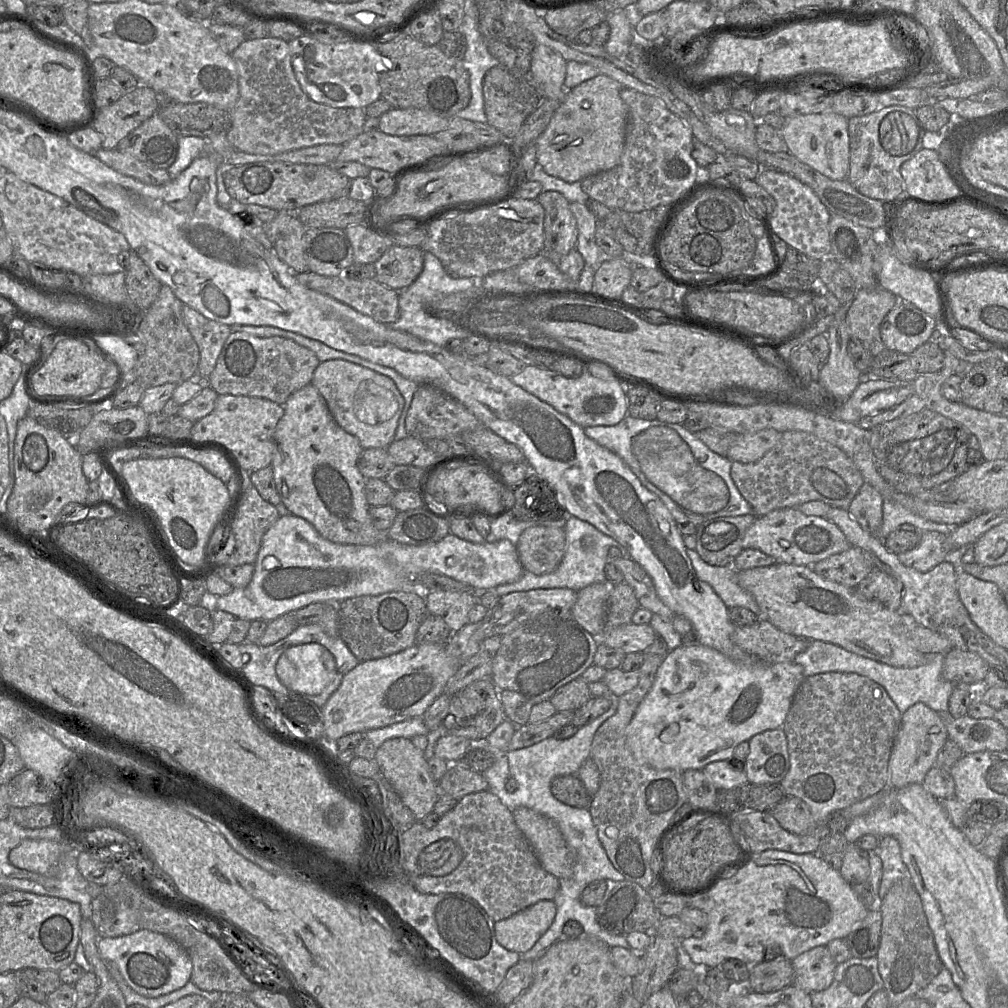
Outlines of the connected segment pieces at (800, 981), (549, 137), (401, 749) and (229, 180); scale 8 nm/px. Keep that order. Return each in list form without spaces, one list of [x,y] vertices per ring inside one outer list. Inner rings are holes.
[[[827,946],[814,947],[792,960],[793,984],[808,992],[827,989],[834,979],[836,966]]]
[[[599,74],[565,92],[560,107],[536,140],[537,164],[547,174],[572,183],[618,165],[628,123],[628,108],[620,95],[622,88],[618,81]]]
[[[397,737],[385,741],[376,749],[375,761],[381,777],[397,792],[403,804],[411,810],[417,821],[422,821],[433,812],[440,796],[438,783],[431,776],[423,752],[412,743],[411,739]]]
[[[257,161],[231,165],[223,178],[232,199],[243,204],[268,207],[280,213],[297,213],[310,204],[348,197],[351,189],[351,180],[337,172],[332,165]]]

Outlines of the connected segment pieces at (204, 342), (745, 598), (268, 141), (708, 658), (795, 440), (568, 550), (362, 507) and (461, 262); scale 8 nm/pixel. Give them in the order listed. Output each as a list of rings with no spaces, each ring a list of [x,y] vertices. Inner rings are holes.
[[[182,305],[184,324],[194,338],[200,353],[198,374],[208,378],[213,372],[231,327],[210,320],[188,305]]]
[[[686,549],[686,552],[697,577],[708,583],[728,608],[744,607],[760,617],[761,611],[754,597],[739,586],[738,570],[733,565],[713,566],[703,561],[695,550]]]
[[[267,37],[245,39],[232,53],[239,79],[239,98],[230,112],[226,137],[236,150],[276,155],[290,150],[344,143],[364,131],[365,108],[335,108],[314,102],[301,88],[292,67],[289,43]]]
[[[695,639],[685,640],[679,647],[669,650],[651,689],[626,728],[626,743],[633,757],[659,770],[672,769],[681,773],[689,769],[703,770],[711,762],[733,759],[735,747],[754,735],[782,728],[795,693],[805,678],[803,668],[795,661],[769,664],[752,659],[749,663],[735,662]]]
[[[802,431],[781,433],[779,442],[756,462],[732,461],[730,475],[743,498],[751,506],[755,517],[766,515],[776,509],[797,507],[809,501],[822,501],[831,507],[847,510],[864,483],[858,468],[841,449]]]
[[[568,515],[564,531],[566,536],[564,556],[559,566],[553,572],[535,575],[524,571],[519,580],[495,587],[497,594],[502,596],[512,592],[551,588],[567,588],[579,592],[592,584],[607,583],[604,566],[608,562],[608,552],[610,548],[612,548],[611,543],[619,549],[623,546],[613,538],[599,531],[590,523],[573,515]]]
[[[312,384],[291,394],[283,407],[284,415],[273,435],[271,466],[276,489],[288,511],[308,521],[323,538],[334,543],[368,546],[387,540],[387,532],[376,529],[369,514],[366,479],[357,466],[364,450],[358,438],[336,423]]]
[[[513,198],[489,208],[434,221],[427,227],[427,235],[420,248],[434,254],[453,277],[482,278],[497,271],[515,268],[526,259],[543,253],[544,217],[544,208],[537,199]]]

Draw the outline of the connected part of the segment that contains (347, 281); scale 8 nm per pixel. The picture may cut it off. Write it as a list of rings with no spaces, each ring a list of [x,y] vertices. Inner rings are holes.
[[[312,271],[296,273],[297,280],[306,287],[328,295],[377,322],[393,324],[399,318],[399,293],[386,287],[377,279],[356,280],[345,274],[335,277],[319,275]]]

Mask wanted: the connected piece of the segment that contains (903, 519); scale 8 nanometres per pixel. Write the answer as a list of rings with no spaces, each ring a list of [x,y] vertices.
[[[883,499],[882,512],[882,524],[877,533],[877,537],[881,540],[899,529],[902,524],[910,524],[921,531],[937,531],[946,535],[950,534],[952,527],[957,527],[927,520],[890,499]]]

